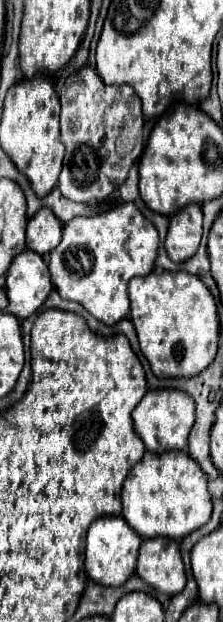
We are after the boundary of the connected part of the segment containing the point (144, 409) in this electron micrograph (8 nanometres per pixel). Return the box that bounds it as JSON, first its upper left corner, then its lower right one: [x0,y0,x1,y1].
[133,389,195,451]

